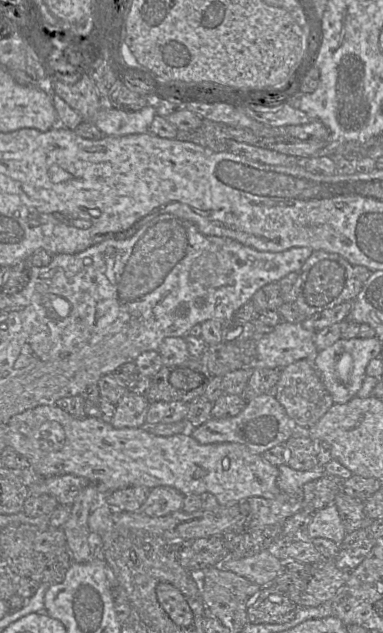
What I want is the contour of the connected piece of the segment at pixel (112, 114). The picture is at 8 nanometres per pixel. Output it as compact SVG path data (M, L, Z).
M104 104L92 122L106 136L124 136L130 134L147 133L157 115L154 105L147 105L137 111L125 111Z

